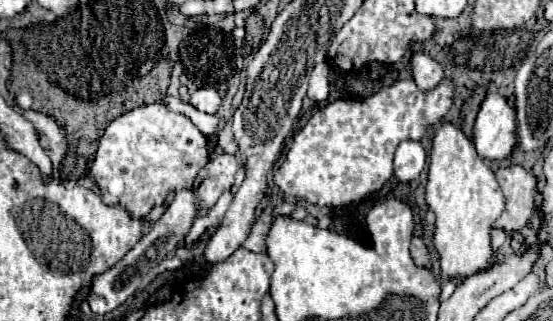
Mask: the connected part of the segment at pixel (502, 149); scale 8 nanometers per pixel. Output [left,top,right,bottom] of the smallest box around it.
[473,92,517,160]

